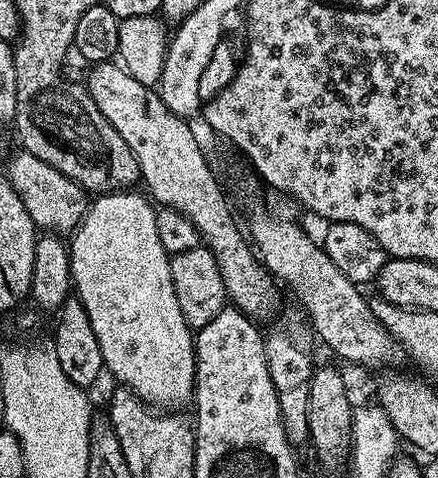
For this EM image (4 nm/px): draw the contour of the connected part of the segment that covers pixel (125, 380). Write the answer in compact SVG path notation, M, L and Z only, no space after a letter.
M120 189L111 194L100 194L88 206L87 214L79 226L75 228L69 239L69 250L71 252L71 282L74 294L85 305L85 313L89 313L89 322L93 325L93 333L97 333L97 345L101 345L101 357L104 368L116 379L116 384L122 385L131 391L138 399L155 409L183 409L192 402L195 393L195 340L193 329L185 321L181 313L181 305L177 305L177 293L173 289L173 273L171 272L171 261L167 250L161 245L161 237L157 237L156 208L152 200L146 194L134 195L131 189Z

